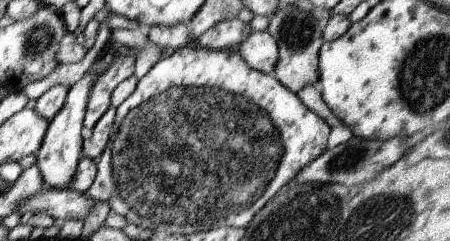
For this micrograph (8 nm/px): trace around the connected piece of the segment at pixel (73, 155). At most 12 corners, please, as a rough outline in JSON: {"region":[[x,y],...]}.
{"region":[[111,44],[70,88],[49,122],[36,163],[48,187],[75,181],[84,118]]}

